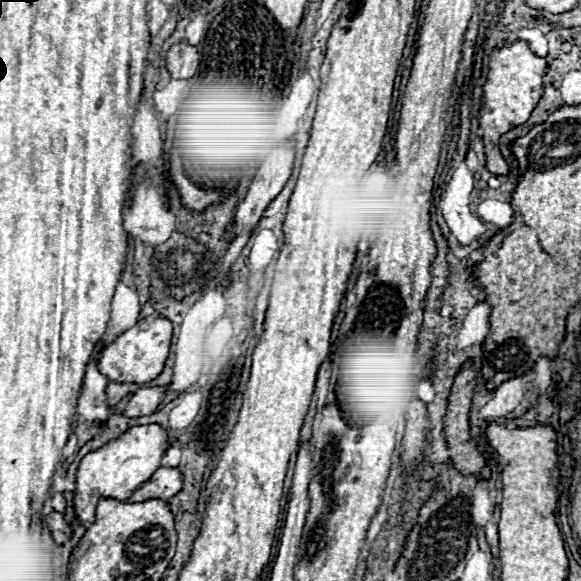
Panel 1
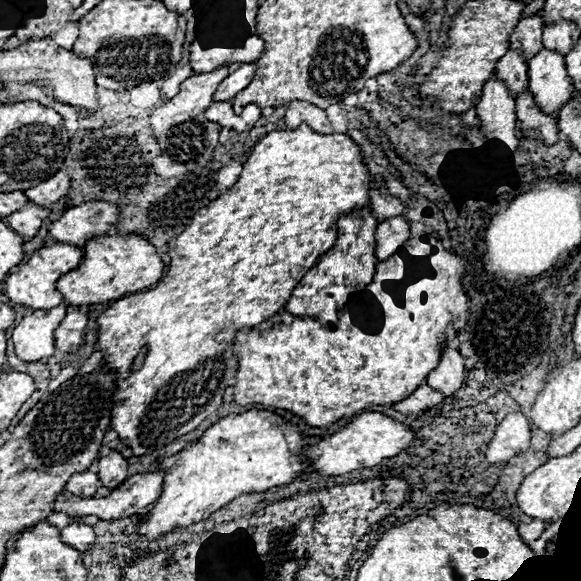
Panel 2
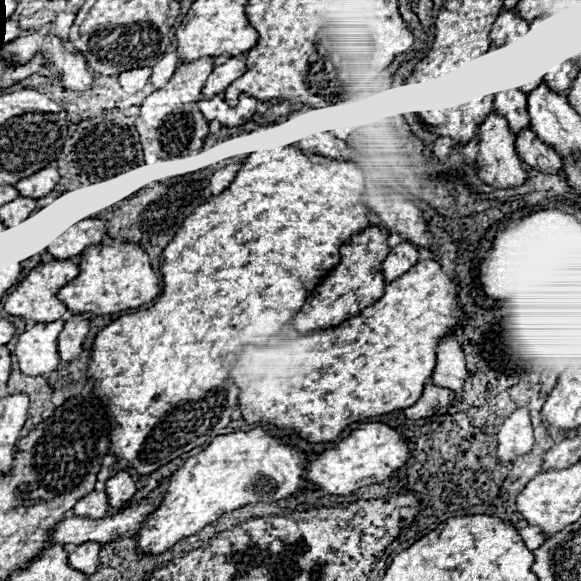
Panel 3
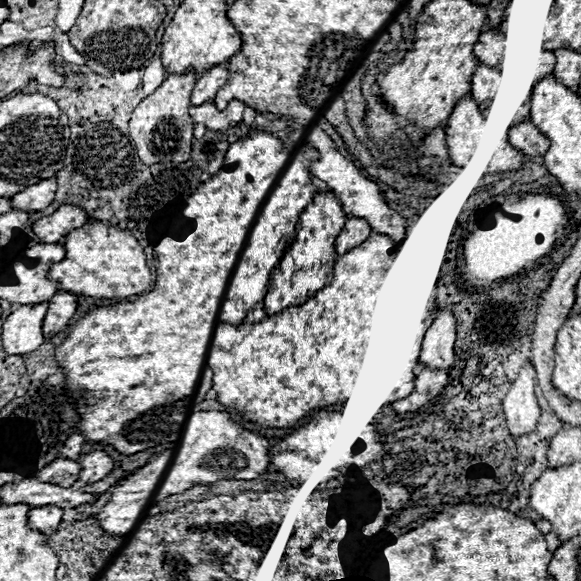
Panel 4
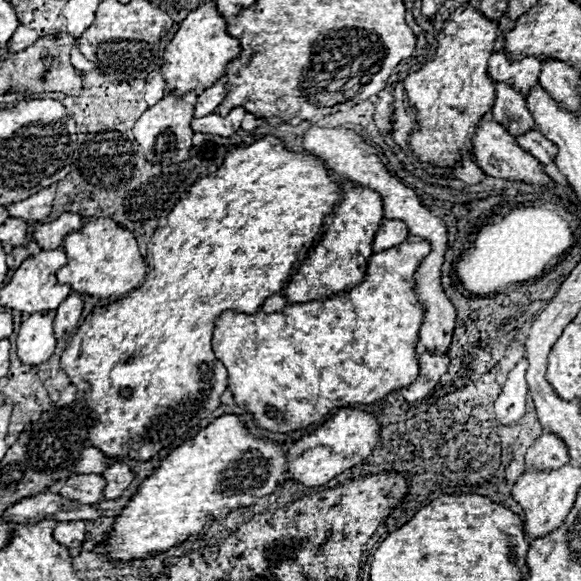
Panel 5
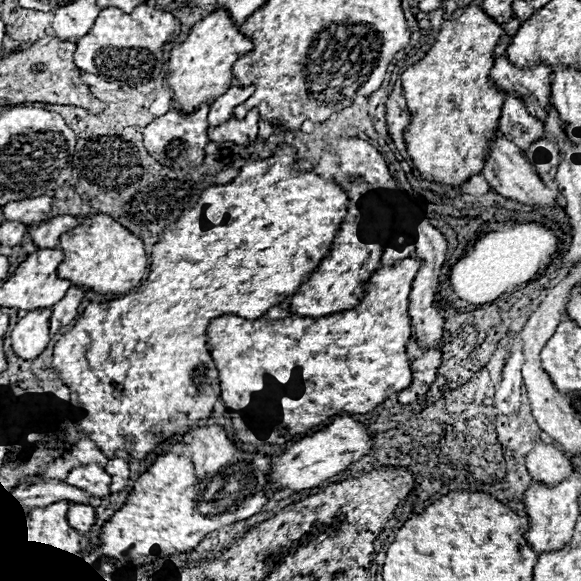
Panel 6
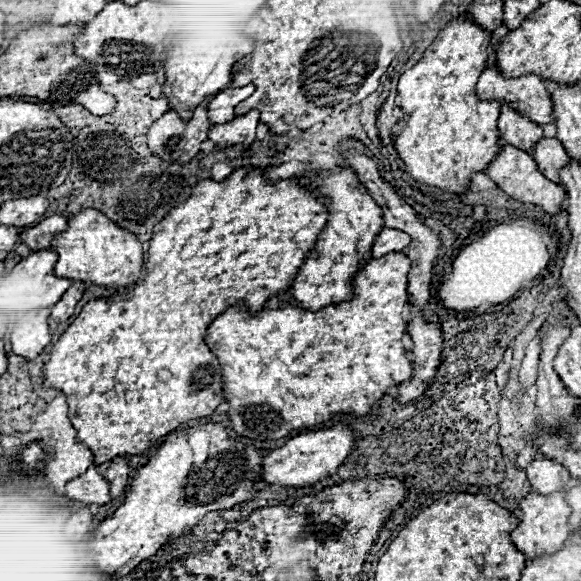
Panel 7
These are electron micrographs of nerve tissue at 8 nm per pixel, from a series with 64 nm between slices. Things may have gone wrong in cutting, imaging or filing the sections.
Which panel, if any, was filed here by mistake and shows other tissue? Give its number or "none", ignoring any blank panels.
1

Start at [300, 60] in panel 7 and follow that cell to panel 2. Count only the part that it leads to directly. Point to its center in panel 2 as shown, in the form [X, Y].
[322, 39]

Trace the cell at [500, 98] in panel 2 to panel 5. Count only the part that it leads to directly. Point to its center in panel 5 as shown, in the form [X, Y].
[498, 153]

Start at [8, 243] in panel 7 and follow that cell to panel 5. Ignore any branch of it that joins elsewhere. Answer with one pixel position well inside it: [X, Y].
[14, 233]

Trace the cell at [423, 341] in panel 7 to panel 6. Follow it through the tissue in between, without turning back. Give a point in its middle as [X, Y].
[425, 368]

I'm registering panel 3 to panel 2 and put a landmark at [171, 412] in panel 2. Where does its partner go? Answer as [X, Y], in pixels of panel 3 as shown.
[177, 431]

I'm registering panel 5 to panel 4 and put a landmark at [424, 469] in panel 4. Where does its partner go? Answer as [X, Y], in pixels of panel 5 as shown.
[423, 460]

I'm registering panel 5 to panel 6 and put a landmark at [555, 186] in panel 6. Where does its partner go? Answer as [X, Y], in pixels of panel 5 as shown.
[559, 175]

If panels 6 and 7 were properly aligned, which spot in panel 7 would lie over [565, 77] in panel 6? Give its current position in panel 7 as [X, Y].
[559, 78]

